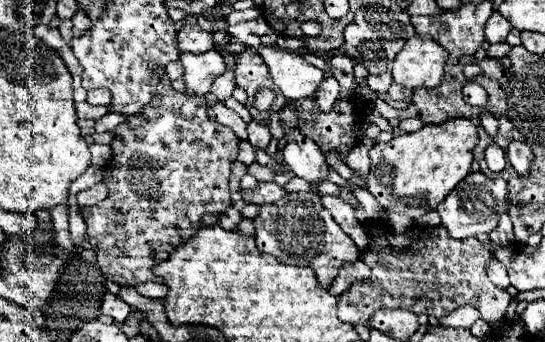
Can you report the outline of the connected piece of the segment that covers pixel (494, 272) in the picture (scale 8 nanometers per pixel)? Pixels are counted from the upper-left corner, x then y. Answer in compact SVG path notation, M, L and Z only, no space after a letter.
M493 260L493 262L489 264L487 274L489 274L489 278L491 278L491 282L493 282L495 286L499 286L499 288L503 288L503 290L509 286L509 276L507 276L507 272L505 272L505 266L501 266L499 260Z

